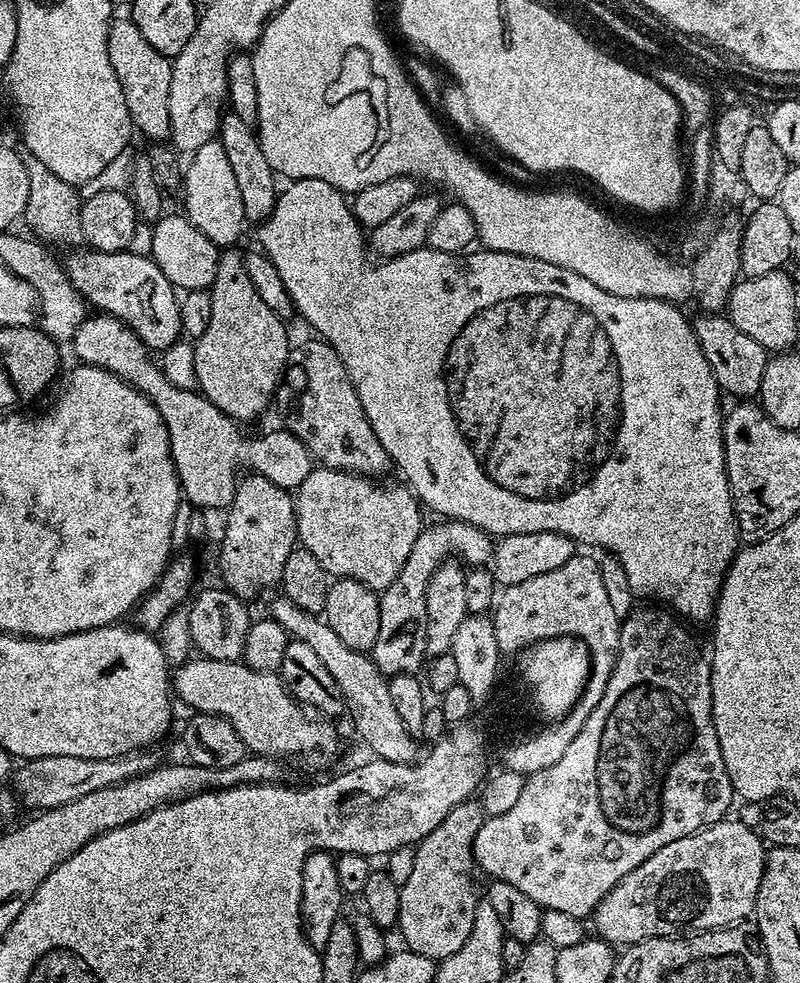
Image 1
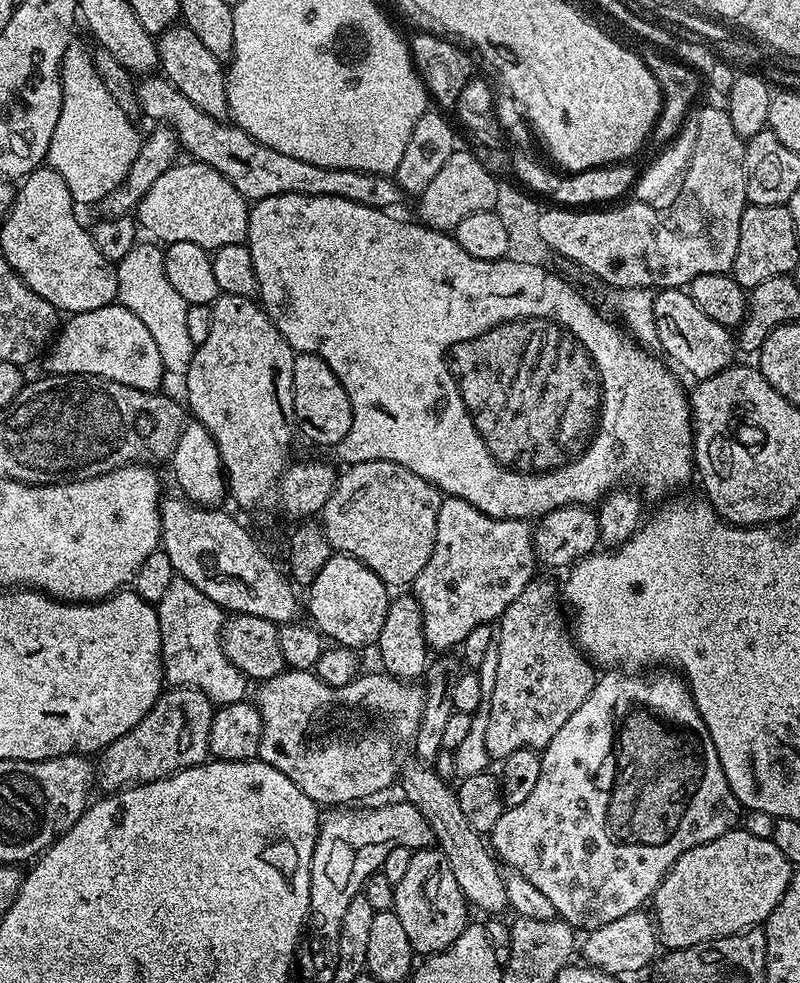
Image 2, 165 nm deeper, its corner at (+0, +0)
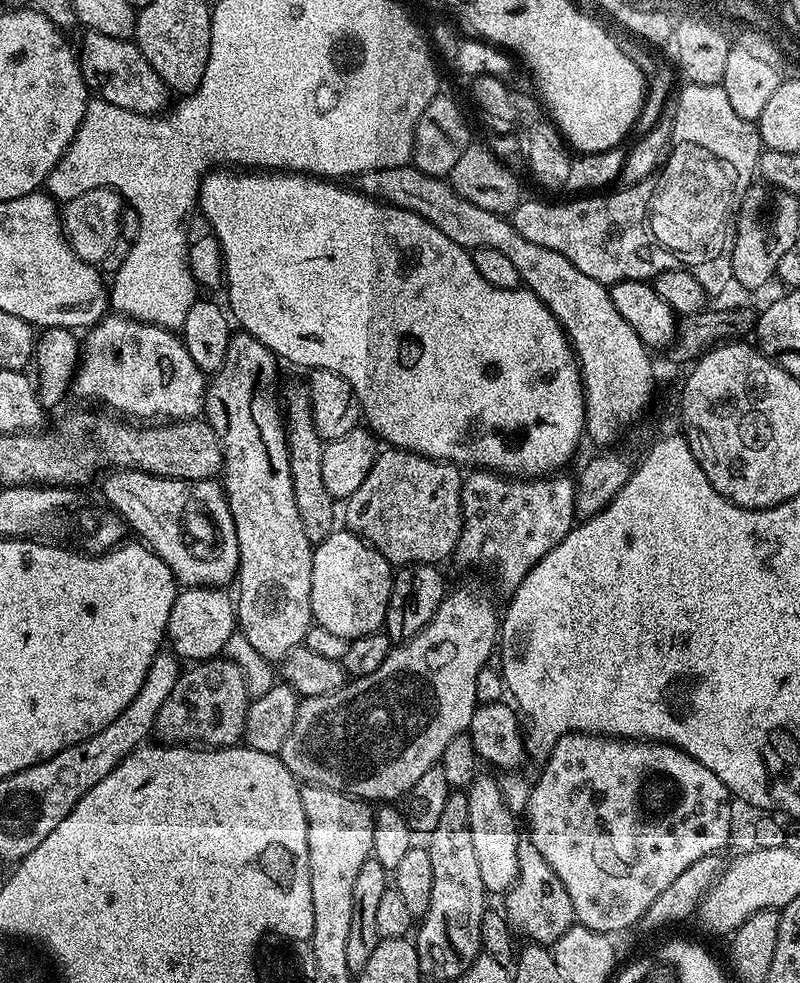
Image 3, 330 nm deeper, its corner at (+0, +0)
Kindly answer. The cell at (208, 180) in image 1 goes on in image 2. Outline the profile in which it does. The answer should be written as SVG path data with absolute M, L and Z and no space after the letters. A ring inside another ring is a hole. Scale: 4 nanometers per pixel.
M188 160L172 165L164 171L154 183L150 190L142 198L136 211L136 218L141 226L152 236L155 241L162 244L176 242L192 242L198 244L206 251L213 252L222 246L232 246L245 243L248 239L250 206L244 196L238 194L238 190L228 179L224 178L218 170L206 166L200 161Z

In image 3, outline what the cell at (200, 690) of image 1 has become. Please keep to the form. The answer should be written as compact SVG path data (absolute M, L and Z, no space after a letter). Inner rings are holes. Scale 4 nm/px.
M460 588L457 592L449 591L443 602L438 606L434 618L416 636L403 641L399 646L393 647L392 653L374 670L374 674L357 676L349 679L341 688L330 694L318 694L317 696L306 696L301 699L298 706L298 718L294 718L294 726L290 734L286 736L286 742L282 742L282 750L279 752L281 762L294 774L297 780L304 784L317 784L323 788L329 788L335 792L341 792L347 796L355 796L358 800L373 802L396 802L408 795L410 786L426 774L426 770L437 767L453 738L465 735L470 726L470 718L474 718L474 710L478 706L474 694L474 682L478 682L478 670L482 670L494 656L494 649L498 644L498 608L492 605L492 600L480 588Z

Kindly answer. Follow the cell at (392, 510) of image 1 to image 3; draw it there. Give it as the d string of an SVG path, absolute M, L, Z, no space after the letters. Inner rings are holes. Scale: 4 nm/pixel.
M385 447L379 453L374 462L374 466L370 466L370 474L366 474L366 482L362 482L362 486L358 486L358 490L354 490L354 494L349 496L342 508L342 520L346 523L347 531L353 532L355 536L362 537L365 542L374 550L378 550L378 554L382 554L382 558L386 558L389 564L393 566L403 566L406 564L434 564L439 565L440 560L444 560L453 555L456 550L456 543L460 541L460 531L464 525L462 518L462 486L464 485L464 476L461 469L457 465L438 460L432 460L428 456L420 456L417 452L407 452L405 448Z

